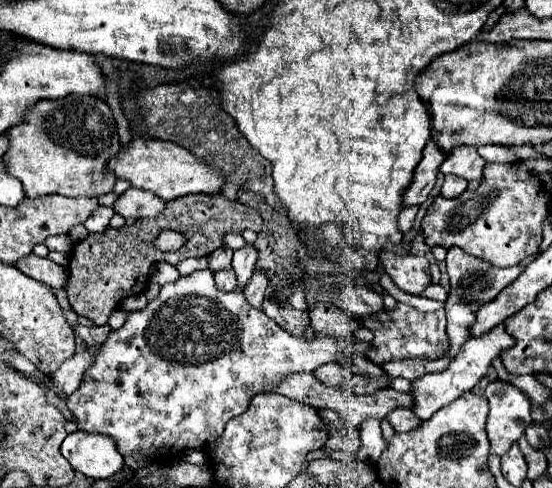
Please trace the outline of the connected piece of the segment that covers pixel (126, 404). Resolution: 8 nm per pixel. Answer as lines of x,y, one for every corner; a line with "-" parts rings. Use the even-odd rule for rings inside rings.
204,269
204,271
192,271
190,275
182,275
178,281
174,283
166,283
164,287
160,287
160,293
156,299
148,301
148,305
142,309
142,311
132,311
128,313
124,325
120,329
114,329
110,331
108,339
98,347
98,351
94,353
94,361
92,365
84,371
84,379
80,383
80,387
66,399
66,405
68,409
72,411
74,415
74,421
78,425
80,431
86,431
86,433
104,433
108,437
112,437
116,441
116,447
120,451
120,455
132,455
132,453
146,453
150,451
152,457
164,457
164,455
178,455
178,451
184,451
184,449
200,449
200,447
208,447
210,443
214,443
214,439
218,439
224,431
224,425
244,413
248,409
248,403
254,395
258,393
268,393
268,391
274,391
274,387
286,379
288,375
294,375
294,373
312,373
314,369
318,369
320,365
324,363
332,363
332,361
338,361
342,353
346,351
352,351
352,353
362,353
366,355
366,351
370,349
368,343
354,343
350,345
348,341
340,341
340,339
334,339
334,337
316,337
314,341
306,341
304,337
294,337
286,331
282,331
272,319
268,319
260,309
252,307
246,299
244,299
244,293
240,289
236,291
230,291
230,293
224,293
220,289
216,289
216,283
214,283
214,273
210,269

